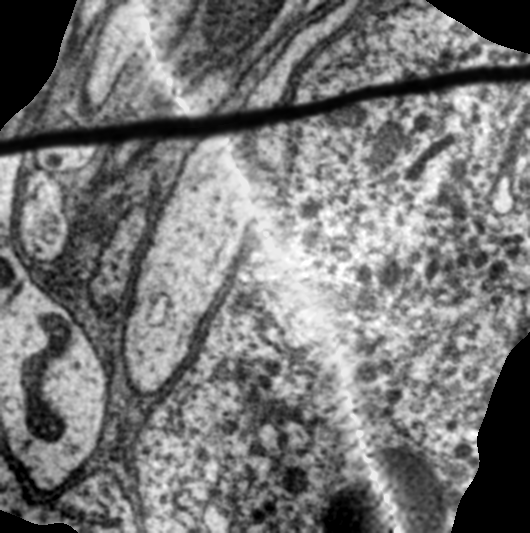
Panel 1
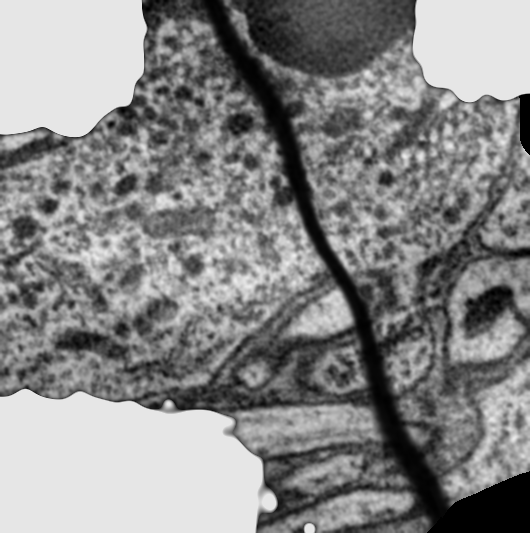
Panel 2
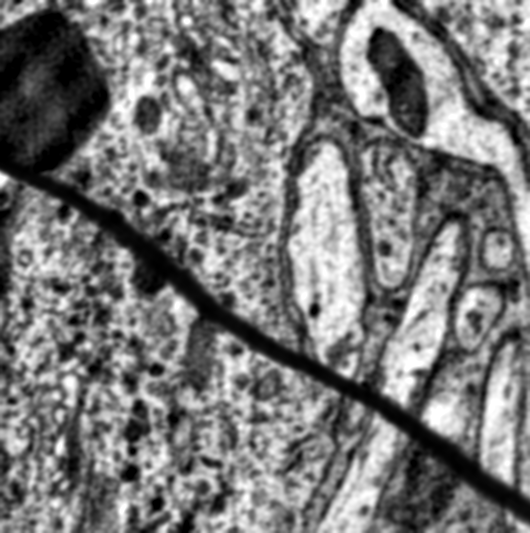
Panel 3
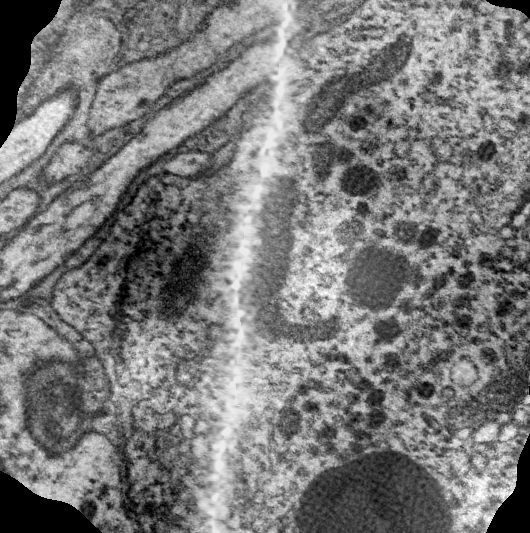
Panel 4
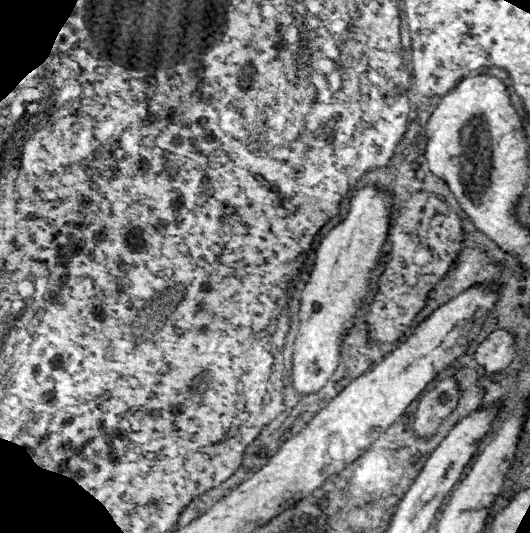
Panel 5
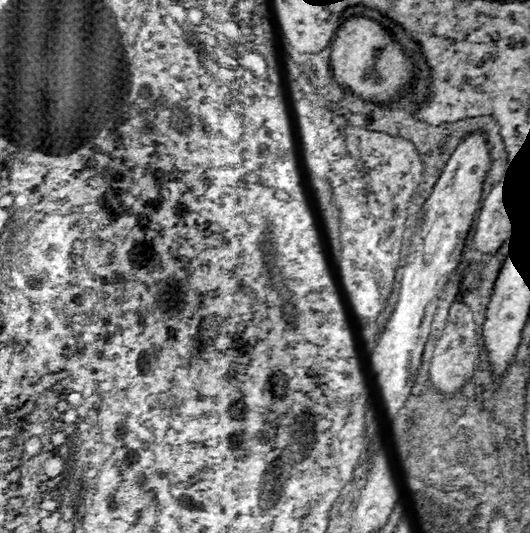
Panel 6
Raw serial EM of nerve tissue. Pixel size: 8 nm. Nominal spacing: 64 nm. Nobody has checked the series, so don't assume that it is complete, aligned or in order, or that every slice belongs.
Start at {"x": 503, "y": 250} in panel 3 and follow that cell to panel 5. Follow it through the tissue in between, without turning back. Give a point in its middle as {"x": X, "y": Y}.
{"x": 498, "y": 351}

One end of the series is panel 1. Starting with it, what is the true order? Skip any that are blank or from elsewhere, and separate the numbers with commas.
1, 3, 5, 2, 6, 4

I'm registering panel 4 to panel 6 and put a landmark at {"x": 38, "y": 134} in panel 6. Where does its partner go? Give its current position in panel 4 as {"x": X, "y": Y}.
{"x": 412, "y": 483}

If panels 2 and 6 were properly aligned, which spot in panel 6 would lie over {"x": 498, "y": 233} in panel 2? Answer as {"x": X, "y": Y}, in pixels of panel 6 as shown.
{"x": 309, "y": 30}

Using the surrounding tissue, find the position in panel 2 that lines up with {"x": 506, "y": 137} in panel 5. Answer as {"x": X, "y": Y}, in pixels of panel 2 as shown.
{"x": 523, "y": 322}

